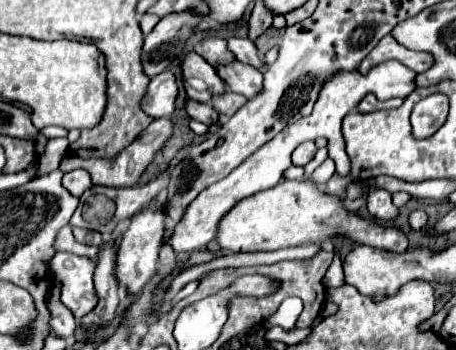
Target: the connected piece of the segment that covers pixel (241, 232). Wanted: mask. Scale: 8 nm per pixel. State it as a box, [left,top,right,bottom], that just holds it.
[216,181,408,253]

